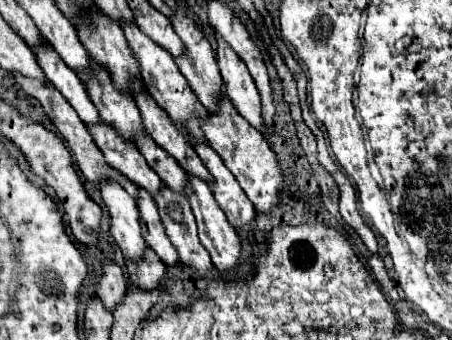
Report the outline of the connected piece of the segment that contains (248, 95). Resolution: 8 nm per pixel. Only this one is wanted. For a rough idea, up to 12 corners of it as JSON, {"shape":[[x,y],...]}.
{"shape":[[214,32],[226,96],[262,130],[256,84],[234,50]]}

